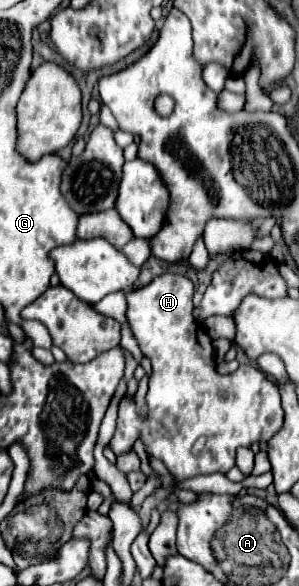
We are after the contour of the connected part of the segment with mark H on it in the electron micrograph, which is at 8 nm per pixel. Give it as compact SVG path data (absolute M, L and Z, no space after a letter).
M163 274L149 286L129 292L127 320L143 354L151 358L153 374L147 392L149 416L145 420L135 414L135 404L131 398L123 398L119 404L117 430L109 442L115 454L131 450L135 438L141 436L149 454L163 460L167 470L177 480L187 480L199 474L231 470L235 466L235 450L239 446L249 448L253 442L267 442L283 426L279 386L275 386L275 382L267 374L263 374L252 364L240 365L235 374L223 375L217 371L212 339L193 318L193 282L189 278L181 274Z

